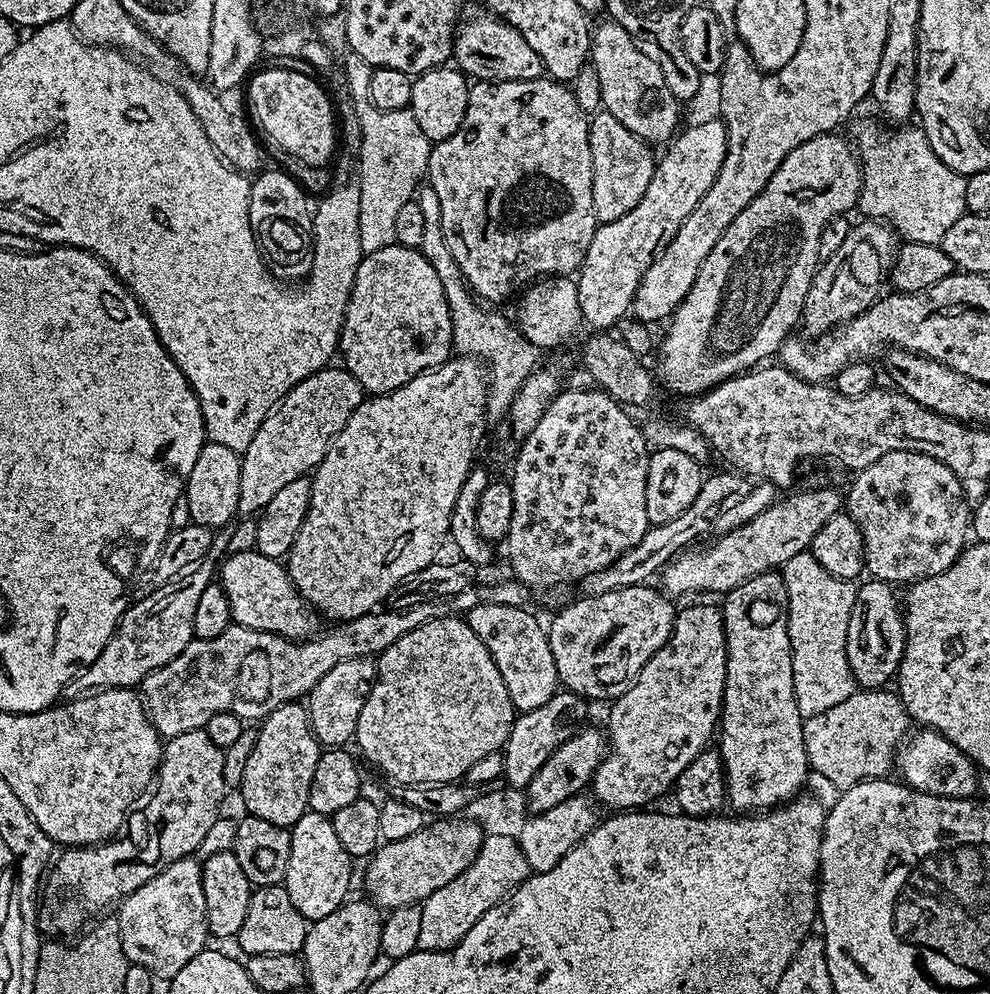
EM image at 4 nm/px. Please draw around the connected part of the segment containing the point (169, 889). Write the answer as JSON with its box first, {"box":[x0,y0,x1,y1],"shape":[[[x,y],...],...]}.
{"box":[115,858,210,978],"shape":[[[185,858],[166,866],[162,874],[154,874],[150,882],[138,886],[130,895],[119,901],[120,913],[115,917],[122,938],[122,950],[129,964],[146,966],[153,977],[171,978],[194,958],[194,954],[204,951],[210,940],[206,922],[206,890],[202,888],[202,864],[199,859]]]}

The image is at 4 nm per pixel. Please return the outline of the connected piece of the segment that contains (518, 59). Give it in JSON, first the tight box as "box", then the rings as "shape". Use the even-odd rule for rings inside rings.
{"box":[452,14,545,82],"shape":[[[491,14],[472,16],[468,21],[459,25],[454,37],[452,54],[455,67],[473,81],[509,80],[510,82],[526,82],[538,80],[545,75],[544,63],[538,54],[534,54],[530,42],[514,30],[505,20]]]}

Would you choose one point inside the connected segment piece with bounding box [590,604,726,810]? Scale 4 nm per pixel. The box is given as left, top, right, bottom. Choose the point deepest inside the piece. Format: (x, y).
(664, 719)

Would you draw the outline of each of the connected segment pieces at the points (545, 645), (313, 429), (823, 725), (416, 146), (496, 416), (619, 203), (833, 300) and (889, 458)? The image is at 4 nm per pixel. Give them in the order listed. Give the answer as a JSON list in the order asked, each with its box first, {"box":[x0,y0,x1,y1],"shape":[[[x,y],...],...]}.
[{"box":[466,602,558,713],"shape":[[[484,602],[474,606],[466,614],[470,630],[482,638],[482,646],[490,650],[502,682],[510,694],[510,702],[517,713],[538,710],[546,706],[558,691],[554,654],[550,654],[550,642],[543,623],[539,624],[528,613],[527,607],[502,606],[498,602]]]},{"box":[238,366,366,518],"shape":[[[329,366],[302,378],[288,391],[272,413],[250,438],[250,446],[241,453],[241,485],[238,514],[252,518],[282,490],[282,486],[303,480],[320,465],[332,439],[346,426],[350,414],[366,398],[364,387],[343,366]]]},{"box":[802,690,912,791],"shape":[[[857,690],[845,701],[838,702],[833,709],[805,717],[802,740],[806,746],[809,769],[830,782],[836,788],[835,791],[844,791],[866,780],[885,779],[891,773],[891,768],[893,771],[899,748],[909,735],[912,719],[899,695],[895,691],[888,691],[892,690]]]},{"box":[342,50,432,255],"shape":[[[351,50],[342,59],[349,92],[347,95],[356,114],[356,128],[360,130],[360,174],[356,177],[359,186],[358,232],[359,245],[364,255],[368,255],[395,243],[395,216],[401,206],[413,199],[419,184],[427,175],[432,141],[419,129],[411,109],[382,111],[370,102],[372,65]]]},{"box":[416,186,541,421],"shape":[[[431,186],[419,189],[416,201],[422,209],[424,218],[424,236],[419,252],[426,262],[434,266],[438,273],[438,282],[442,282],[442,290],[446,294],[446,302],[450,310],[452,323],[452,347],[461,357],[475,358],[486,365],[488,377],[488,415],[487,419],[503,421],[512,409],[518,390],[522,390],[522,382],[530,378],[530,374],[541,363],[541,349],[520,333],[511,319],[508,320],[500,312],[491,312],[474,295],[463,274],[458,270],[458,262],[454,262],[454,254],[450,254],[450,246],[446,246],[446,238],[442,234],[442,206],[439,205],[438,194]]]},{"box":[588,110,657,224],"shape":[[[603,110],[591,117],[588,137],[592,155],[594,214],[601,224],[614,222],[622,218],[622,214],[630,214],[630,210],[642,202],[642,194],[646,194],[646,186],[650,186],[650,178],[654,178],[657,157],[652,156],[653,149],[633,132],[626,130],[626,126],[622,126],[614,114]]]},{"box":[802,218,898,334],"shape":[[[867,218],[853,223],[849,227],[842,246],[834,250],[817,267],[816,277],[810,282],[810,290],[806,294],[802,328],[808,334],[828,334],[847,324],[855,316],[861,316],[867,308],[871,308],[881,299],[880,287],[886,284],[886,277],[891,273],[896,259],[898,237],[887,224]]]},{"box":[846,450,970,586],"shape":[[[894,450],[890,454],[882,454],[882,458],[878,458],[878,462],[859,469],[855,476],[856,481],[848,488],[848,496],[846,492],[846,511],[849,516],[854,518],[854,522],[858,522],[858,528],[862,530],[864,563],[869,577],[883,580],[893,586],[907,586],[917,580],[930,578],[934,574],[942,574],[960,557],[960,553],[964,551],[970,540],[970,500],[968,504],[968,496],[964,493],[964,488],[966,488],[965,481],[956,476],[954,470],[950,470],[950,466],[938,462],[938,458],[927,456],[921,452]]]}]

